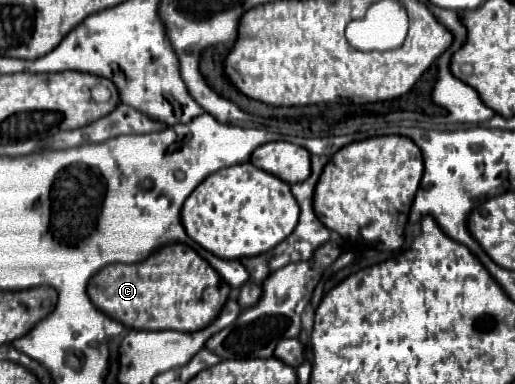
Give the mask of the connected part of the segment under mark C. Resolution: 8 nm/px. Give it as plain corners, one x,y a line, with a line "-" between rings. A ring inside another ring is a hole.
169,244
139,264
103,268
89,280
87,294
101,312
133,330
197,332
215,322
229,300
231,286
193,248

